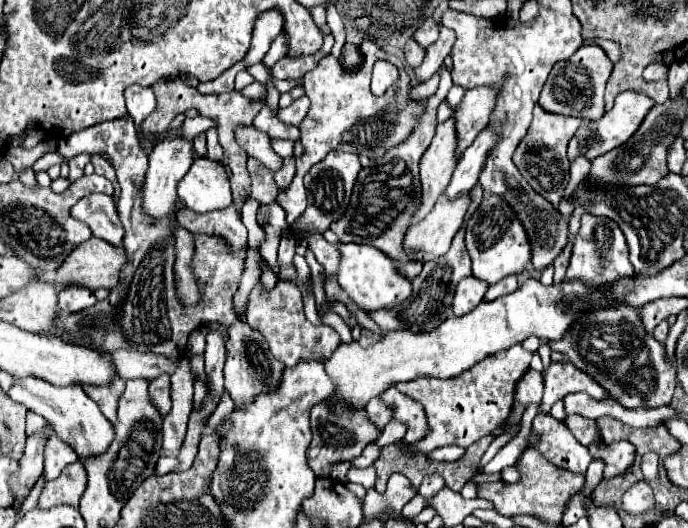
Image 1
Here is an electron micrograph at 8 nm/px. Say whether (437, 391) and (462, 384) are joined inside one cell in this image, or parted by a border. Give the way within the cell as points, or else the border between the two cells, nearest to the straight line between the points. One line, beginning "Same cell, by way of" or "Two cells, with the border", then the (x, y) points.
Same cell, by way of (449, 384)

